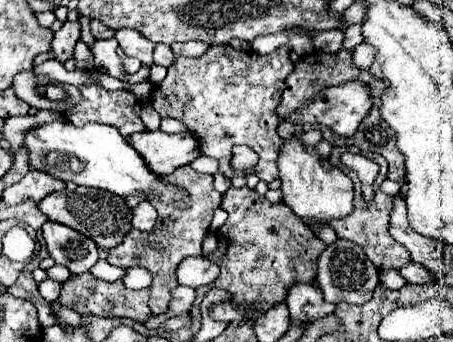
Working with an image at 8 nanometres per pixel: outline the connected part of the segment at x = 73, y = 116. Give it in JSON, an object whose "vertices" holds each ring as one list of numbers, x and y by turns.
{"vertices":[[83,86,81,94,83,102,77,108,65,112,65,118,75,126,83,126,89,122,109,124,117,128,125,138,145,130,139,118,141,102,133,94,127,94,123,90,109,92,97,86]]}

